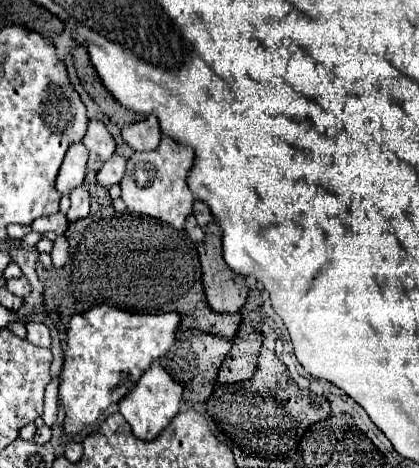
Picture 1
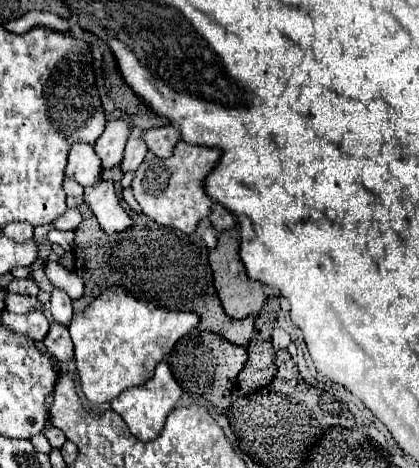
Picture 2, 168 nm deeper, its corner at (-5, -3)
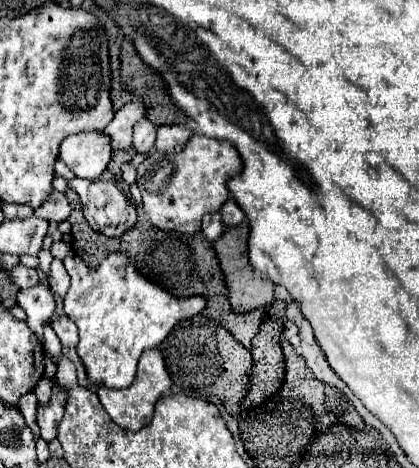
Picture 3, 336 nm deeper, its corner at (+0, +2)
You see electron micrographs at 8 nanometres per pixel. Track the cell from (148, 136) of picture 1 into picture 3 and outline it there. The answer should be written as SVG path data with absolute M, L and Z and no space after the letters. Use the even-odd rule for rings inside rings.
M161 125L157 127L155 147L163 153L179 153L191 137L191 129L187 125Z

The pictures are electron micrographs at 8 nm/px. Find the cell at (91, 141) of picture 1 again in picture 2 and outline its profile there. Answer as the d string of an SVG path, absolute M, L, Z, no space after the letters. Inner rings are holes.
M122 120L106 122L102 136L94 144L94 152L102 160L104 168L112 168L112 166L120 164L128 134L130 134L130 130L128 130L126 122L122 122Z

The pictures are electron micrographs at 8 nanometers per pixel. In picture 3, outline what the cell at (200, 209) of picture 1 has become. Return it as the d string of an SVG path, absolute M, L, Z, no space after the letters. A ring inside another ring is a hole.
M229 199L223 209L221 209L221 215L223 215L223 221L227 227L235 227L239 223L243 223L245 219L245 213L241 211L241 207L235 203L235 199Z

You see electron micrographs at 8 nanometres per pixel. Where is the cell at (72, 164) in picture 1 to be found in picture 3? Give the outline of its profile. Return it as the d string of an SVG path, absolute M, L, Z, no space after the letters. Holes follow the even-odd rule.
M101 131L69 135L61 143L59 157L77 177L97 179L111 161L109 137L105 137Z

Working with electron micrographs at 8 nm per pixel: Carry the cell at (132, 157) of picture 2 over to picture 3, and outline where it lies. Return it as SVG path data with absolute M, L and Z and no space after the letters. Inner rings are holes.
M141 119L135 125L133 147L137 149L137 153L151 153L151 149L155 147L155 133L157 133L157 127L153 127L149 119Z

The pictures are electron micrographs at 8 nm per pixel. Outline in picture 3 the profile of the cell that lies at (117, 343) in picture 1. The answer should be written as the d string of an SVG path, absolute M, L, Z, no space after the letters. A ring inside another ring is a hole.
M73 251L63 261L71 277L65 313L79 327L77 353L93 383L115 389L133 383L139 355L145 349L157 347L179 321L201 313L207 305L205 297L173 297L147 277L137 277L127 257L125 253L111 253L99 269L89 269Z

